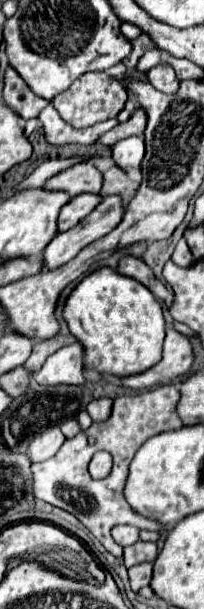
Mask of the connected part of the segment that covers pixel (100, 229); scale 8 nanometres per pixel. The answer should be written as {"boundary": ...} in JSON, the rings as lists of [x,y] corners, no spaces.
{"boundary":[[[105,197],[83,223],[51,239],[51,243],[43,251],[43,271],[59,269],[67,261],[71,261],[83,247],[113,231],[119,225],[123,211],[125,209],[121,197]]]}

